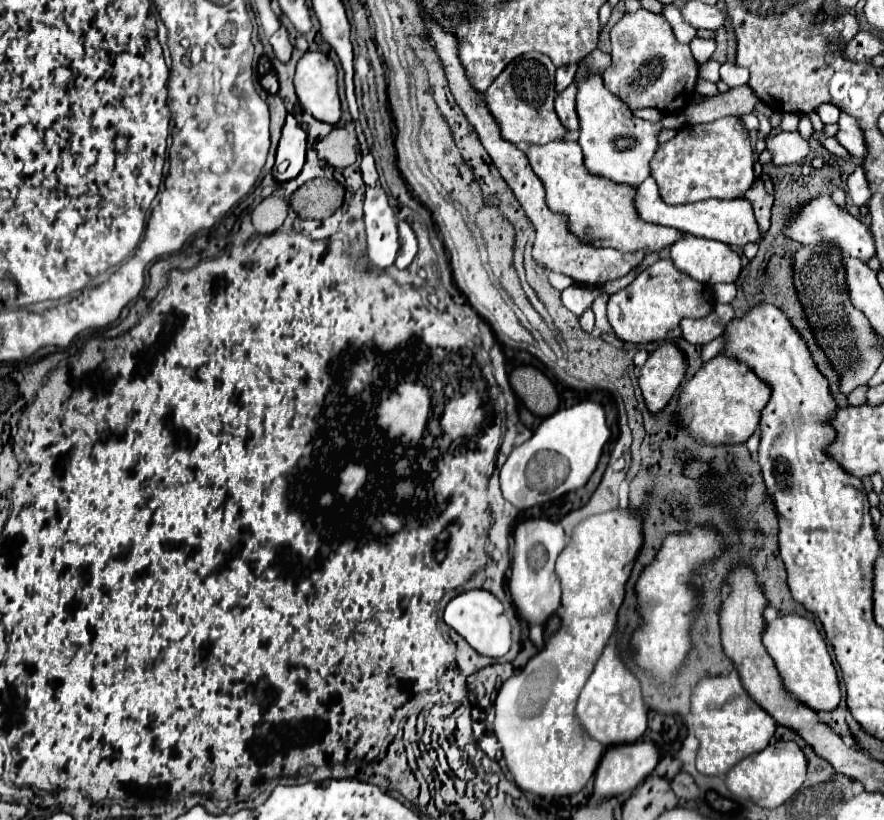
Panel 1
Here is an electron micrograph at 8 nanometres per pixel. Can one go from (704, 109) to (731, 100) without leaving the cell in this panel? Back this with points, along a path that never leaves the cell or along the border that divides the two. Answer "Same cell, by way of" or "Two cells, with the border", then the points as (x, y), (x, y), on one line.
Same cell, by way of (717, 102)

